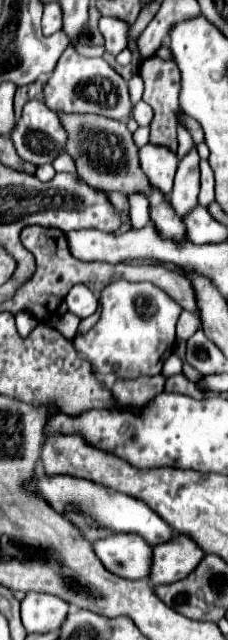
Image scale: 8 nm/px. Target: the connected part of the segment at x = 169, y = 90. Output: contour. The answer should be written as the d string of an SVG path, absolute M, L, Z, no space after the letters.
M153 57L153 59L143 61L139 73L145 81L143 101L149 103L155 111L155 117L151 123L151 143L169 147L171 151L177 151L177 119L175 119L175 113L179 111L179 101L177 101L177 97L179 97L179 69L175 65L171 65L169 61L163 63L157 57Z

